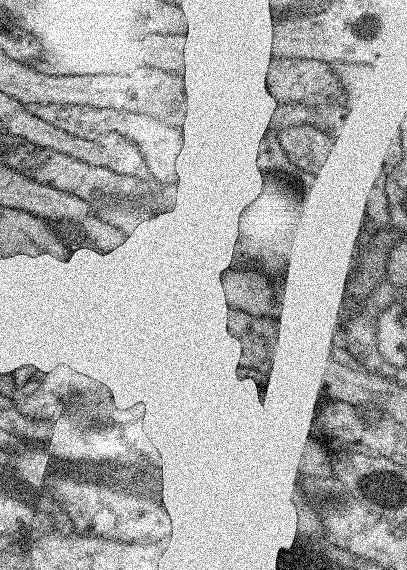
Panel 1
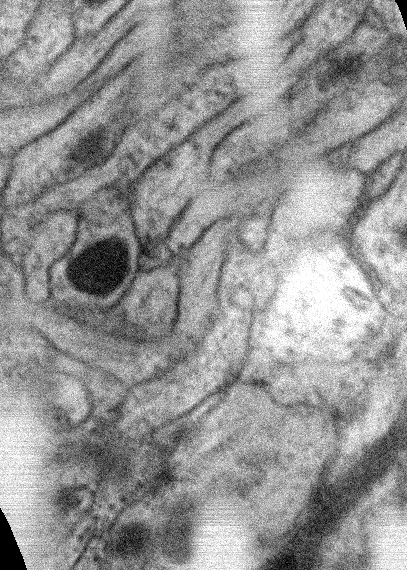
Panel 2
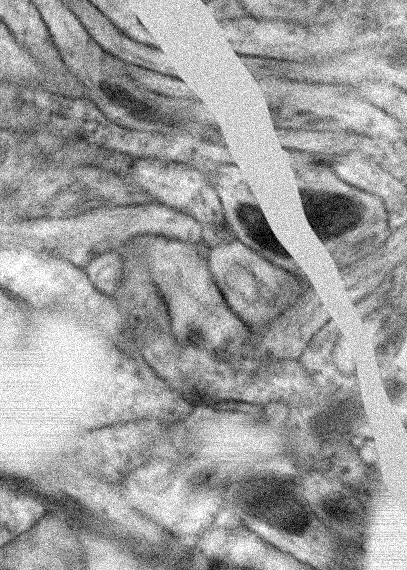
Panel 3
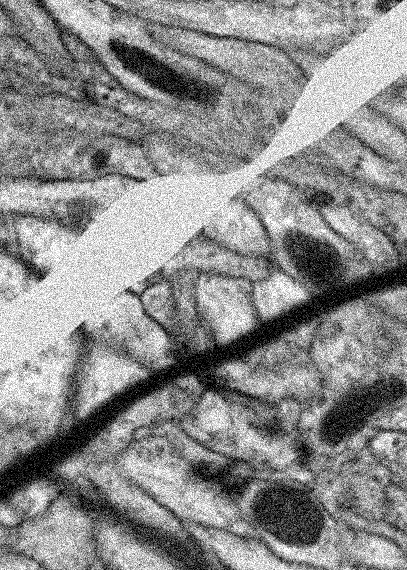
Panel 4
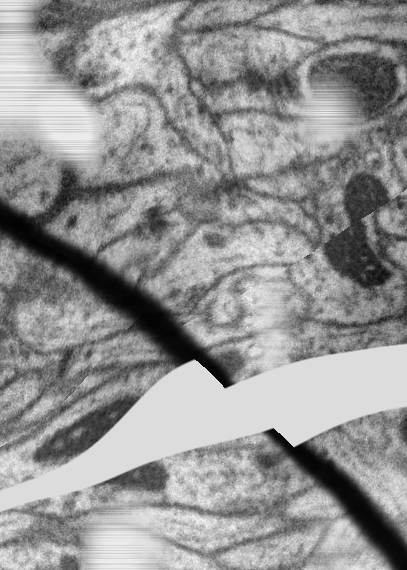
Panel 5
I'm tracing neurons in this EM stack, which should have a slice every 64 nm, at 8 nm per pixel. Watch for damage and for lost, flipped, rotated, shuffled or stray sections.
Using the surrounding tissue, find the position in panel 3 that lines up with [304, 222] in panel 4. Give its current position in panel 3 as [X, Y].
[307, 181]

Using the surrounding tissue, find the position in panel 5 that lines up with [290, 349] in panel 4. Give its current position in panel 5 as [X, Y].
[297, 250]

